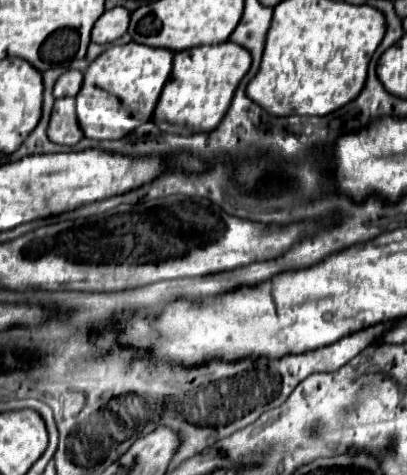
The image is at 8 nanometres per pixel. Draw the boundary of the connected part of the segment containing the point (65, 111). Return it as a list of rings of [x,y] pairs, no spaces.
[[[72,97],[54,103],[46,133],[48,139],[58,145],[76,145],[82,139],[82,129],[76,121],[76,101]]]

